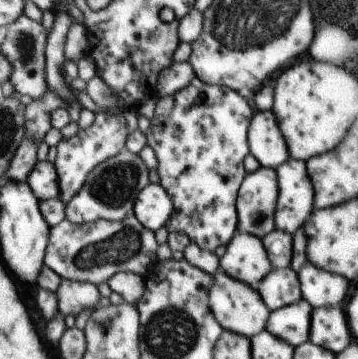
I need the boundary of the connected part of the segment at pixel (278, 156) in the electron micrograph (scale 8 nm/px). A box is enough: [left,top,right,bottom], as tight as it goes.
[248,111,289,169]

